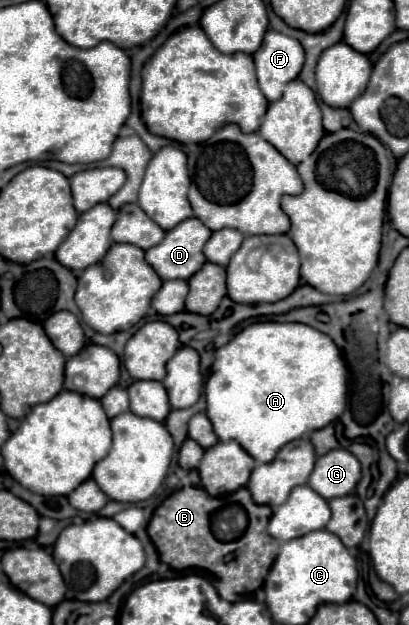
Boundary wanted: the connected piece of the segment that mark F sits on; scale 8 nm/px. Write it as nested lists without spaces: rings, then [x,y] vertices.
[[[267,30],[261,48],[253,54],[257,68],[257,82],[269,102],[281,98],[287,82],[295,80],[303,68],[303,46],[281,32]]]

